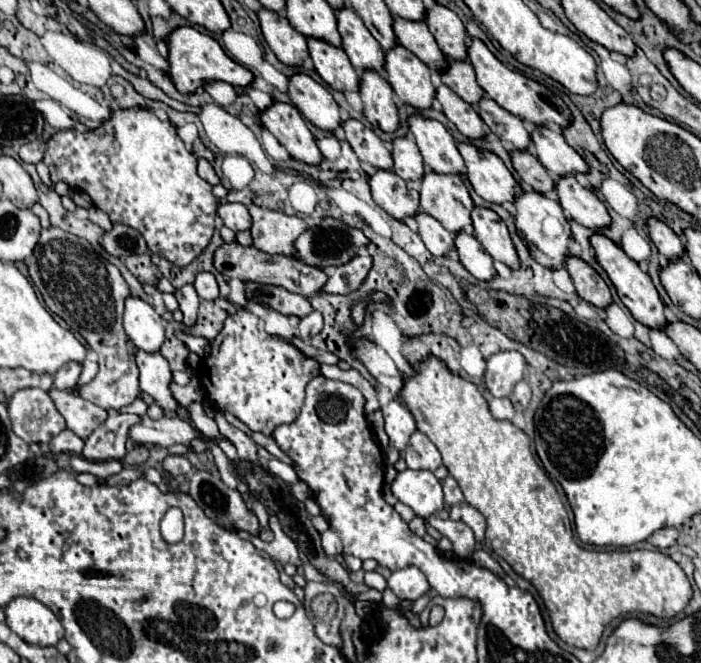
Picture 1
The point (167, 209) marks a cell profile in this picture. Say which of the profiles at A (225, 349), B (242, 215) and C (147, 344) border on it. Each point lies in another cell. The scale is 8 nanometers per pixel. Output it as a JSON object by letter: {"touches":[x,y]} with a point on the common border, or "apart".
{"A":"apart","B":{"touches":[216,212]},"C":"apart"}

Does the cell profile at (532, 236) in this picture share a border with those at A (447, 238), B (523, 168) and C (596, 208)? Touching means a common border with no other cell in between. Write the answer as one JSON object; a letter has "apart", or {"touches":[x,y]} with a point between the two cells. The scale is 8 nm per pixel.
{"A":"apart","B":{"touches":[536,191]},"C":{"touches":[563,211]}}

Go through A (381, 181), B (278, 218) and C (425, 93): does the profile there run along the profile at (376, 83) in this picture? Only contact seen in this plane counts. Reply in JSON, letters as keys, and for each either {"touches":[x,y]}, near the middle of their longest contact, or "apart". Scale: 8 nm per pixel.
{"A":"apart","B":"apart","C":{"touches":[391,86]}}

